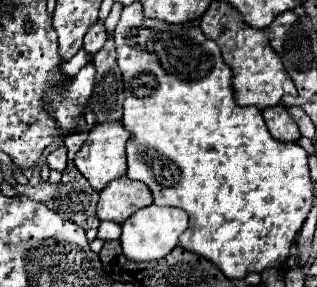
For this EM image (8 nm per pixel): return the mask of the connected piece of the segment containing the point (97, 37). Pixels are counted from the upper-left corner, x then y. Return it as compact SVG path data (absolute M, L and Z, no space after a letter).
M95 22L95 24L89 28L89 32L87 32L87 36L85 36L85 44L83 44L83 50L85 50L87 56L89 56L89 62L93 62L93 56L101 50L101 46L105 44L105 40L107 40L105 26L103 26L101 22Z

